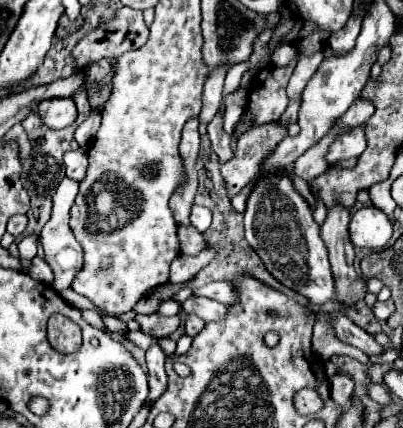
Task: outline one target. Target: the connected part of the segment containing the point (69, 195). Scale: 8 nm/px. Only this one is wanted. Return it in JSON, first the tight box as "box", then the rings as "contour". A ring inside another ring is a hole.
{"box":[39,177,83,291],"contour":[[[65,177],[59,183],[57,193],[53,197],[53,213],[51,213],[51,219],[47,221],[47,225],[43,227],[43,231],[39,235],[41,245],[43,245],[43,251],[45,251],[45,261],[49,263],[49,267],[55,273],[55,281],[53,281],[53,289],[55,291],[69,289],[71,283],[73,283],[73,279],[75,279],[75,275],[83,267],[83,251],[81,251],[81,245],[77,243],[77,239],[73,237],[71,227],[69,227],[69,209],[71,209],[73,201],[75,201],[77,189],[79,189],[79,183],[77,181],[71,181],[69,177]]]}

